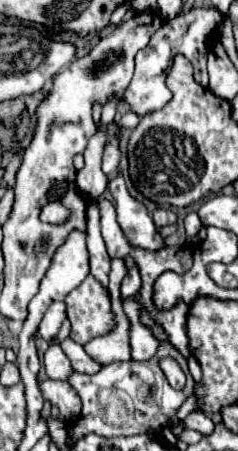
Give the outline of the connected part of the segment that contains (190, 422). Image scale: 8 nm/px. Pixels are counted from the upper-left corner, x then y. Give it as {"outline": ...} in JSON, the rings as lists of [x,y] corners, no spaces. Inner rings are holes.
{"outline":[[[201,411],[189,413],[189,415],[183,419],[183,425],[185,425],[187,429],[195,429],[195,431],[199,431],[201,435],[211,435],[211,431],[215,428],[213,421],[211,421],[205,413],[201,413]]]}

